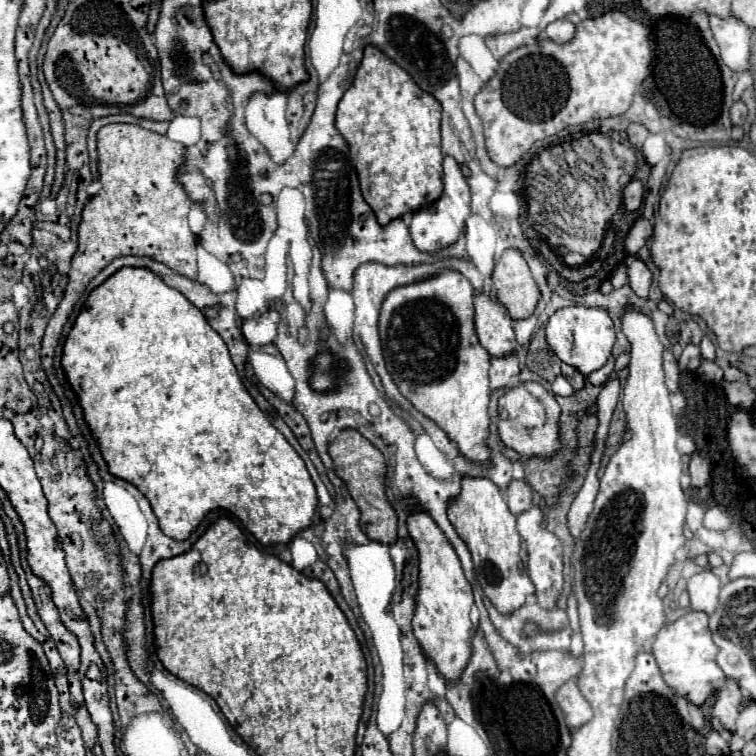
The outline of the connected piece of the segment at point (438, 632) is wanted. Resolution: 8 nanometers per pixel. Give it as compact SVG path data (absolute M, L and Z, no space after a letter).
M407 514L407 532L419 550L419 590L415 594L415 614L413 614L413 634L419 640L423 652L435 662L439 674L445 680L457 680L471 658L469 636L473 624L469 620L469 610L473 606L473 590L467 582L459 558L447 536L427 514Z

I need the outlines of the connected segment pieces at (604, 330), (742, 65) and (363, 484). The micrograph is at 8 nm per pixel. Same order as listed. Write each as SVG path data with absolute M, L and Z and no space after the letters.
M565 306L559 308L547 322L545 328L545 340L551 346L551 350L557 354L557 358L573 368L577 368L583 376L589 376L591 372L599 370L607 358L611 356L611 348L615 342L615 330L613 322L607 312L597 308L585 308L585 306Z
M733 14L729 18L715 18L709 16L709 24L713 30L713 36L721 48L723 62L739 72L749 66L749 38L751 30L739 22Z
M343 430L329 444L329 456L333 460L335 474L345 482L351 498L359 506L361 530L367 534L369 540L393 544L397 540L397 514L385 498L385 480L383 480L385 458L383 458L383 454L369 440L365 440L357 430Z

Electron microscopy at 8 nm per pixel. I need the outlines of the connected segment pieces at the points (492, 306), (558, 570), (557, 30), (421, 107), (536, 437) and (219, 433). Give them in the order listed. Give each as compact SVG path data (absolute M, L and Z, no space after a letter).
M475 292L475 332L481 346L491 356L505 356L517 350L513 320L509 318L503 304L495 302L483 292Z
M533 506L533 508L517 514L517 532L527 544L527 554L529 554L527 570L529 570L531 582L535 584L537 602L543 608L553 608L559 594L561 594L561 588L563 588L563 548L561 548L561 542L553 532L545 530L543 512L539 510L539 506Z
M555 20L555 22L551 22L545 30L543 30L543 34L547 36L547 38L551 38L553 42L559 42L559 44L563 44L563 42L569 42L571 38L573 38L573 34L575 34L575 24L571 24L569 20Z
M365 46L363 60L357 68L353 84L343 94L338 104L335 126L349 144L351 162L357 168L363 198L373 208L379 224L387 224L393 218L399 218L407 212L415 212L435 202L443 192L441 184L443 154L441 154L439 120L441 120L441 106L437 98L431 98L431 94L421 90L411 78L411 74L407 74L407 70L403 70L377 46Z
M527 380L525 384L517 384L515 388L505 390L499 398L499 416L497 416L497 432L507 448L517 450L521 456L551 456L559 448L559 428L557 420L561 408L551 392L547 392L539 382Z
M121 268L89 294L85 308L79 312L79 316L65 340L61 368L65 372L67 382L71 384L73 392L79 398L79 404L83 408L83 418L91 430L91 436L99 444L101 456L107 462L109 472L115 478L131 482L149 500L163 534L167 534L175 540L185 540L197 528L197 524L203 520L203 516L209 510L217 510L217 508L235 514L241 520L241 524L263 546L277 544L277 542L289 542L299 530L303 530L311 524L311 518L317 508L317 494L315 494L315 484L311 482L311 476L305 468L305 462L291 448L291 444L283 438L283 434L267 420L267 416L255 404L251 394L245 390L245 386L229 358L223 338L209 326L203 312L197 310L179 290L167 286L155 272L143 270L143 268Z

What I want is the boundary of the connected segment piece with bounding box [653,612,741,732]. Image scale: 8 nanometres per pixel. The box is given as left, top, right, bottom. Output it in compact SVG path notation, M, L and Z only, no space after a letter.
M687 612L677 622L663 626L663 630L657 634L657 640L653 644L653 656L663 672L665 682L683 698L691 700L693 704L701 706L705 698L717 690L717 702L713 706L713 730L717 732L733 732L735 720L739 714L741 704L741 692L735 680L725 678L721 668L715 662L717 646L711 640L711 632L707 628L707 614L703 612Z

